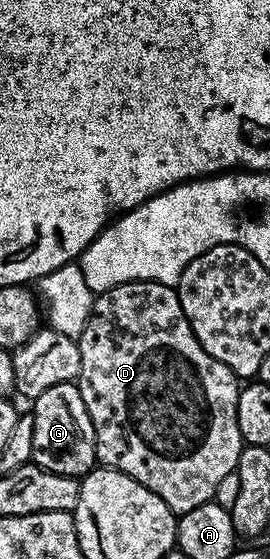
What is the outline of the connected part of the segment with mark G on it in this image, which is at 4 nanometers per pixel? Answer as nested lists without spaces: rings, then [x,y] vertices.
[[[74,382],[53,385],[33,401],[33,453],[35,466],[58,475],[82,477],[96,466],[95,430]]]

